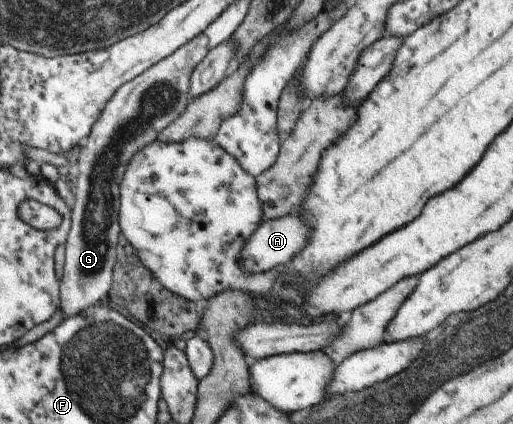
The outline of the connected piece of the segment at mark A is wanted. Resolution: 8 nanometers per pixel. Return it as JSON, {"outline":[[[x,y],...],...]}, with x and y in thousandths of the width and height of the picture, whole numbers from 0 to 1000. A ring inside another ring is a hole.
{"outline":[[[575,502],[559,512],[548,509],[548,517],[517,519],[497,538],[485,568],[476,573],[468,597],[468,623],[481,644],[513,644],[520,634],[556,625],[598,578],[598,564],[602,564],[602,540],[595,521],[587,521],[587,512]]]}

